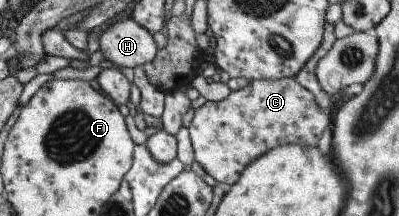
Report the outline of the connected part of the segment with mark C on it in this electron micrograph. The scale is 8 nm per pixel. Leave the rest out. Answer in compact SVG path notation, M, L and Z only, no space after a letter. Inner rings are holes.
M294 78L274 81L261 79L247 82L240 89L232 90L222 101L207 101L201 108L195 109L188 131L194 150L194 160L220 184L234 185L250 162L277 145L317 144L323 130L331 125L329 118L330 116L316 103L311 91L303 88Z

